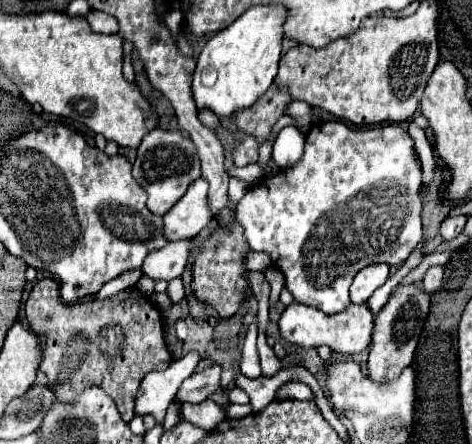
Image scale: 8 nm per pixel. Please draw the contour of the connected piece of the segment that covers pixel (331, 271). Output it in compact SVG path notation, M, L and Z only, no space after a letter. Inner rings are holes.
M328 120L308 132L304 154L294 166L264 178L260 186L246 192L238 202L236 218L244 228L250 248L270 254L272 264L282 270L286 276L286 288L296 302L318 308L326 314L336 314L350 304L348 288L358 270L376 262L400 266L422 240L420 180L422 166L408 128L388 124L356 130L344 122Z

